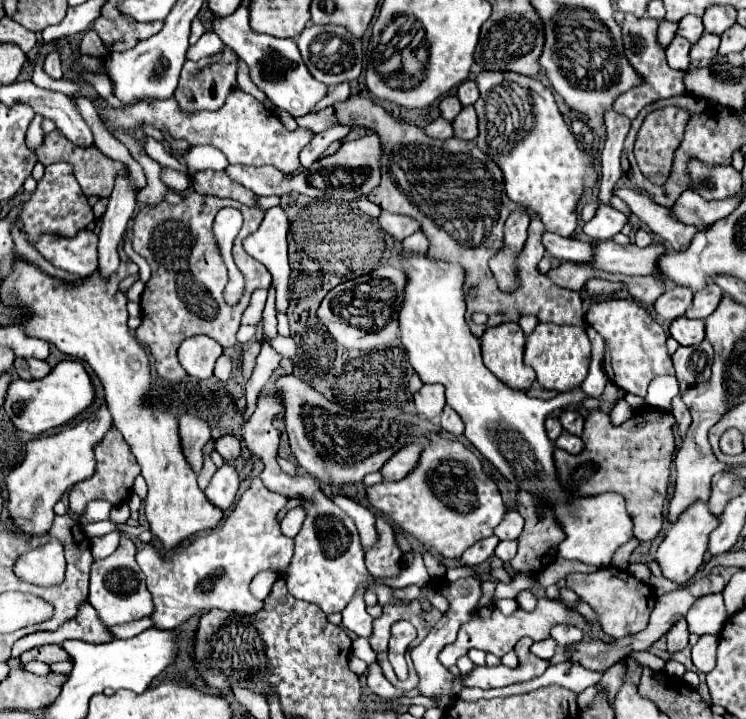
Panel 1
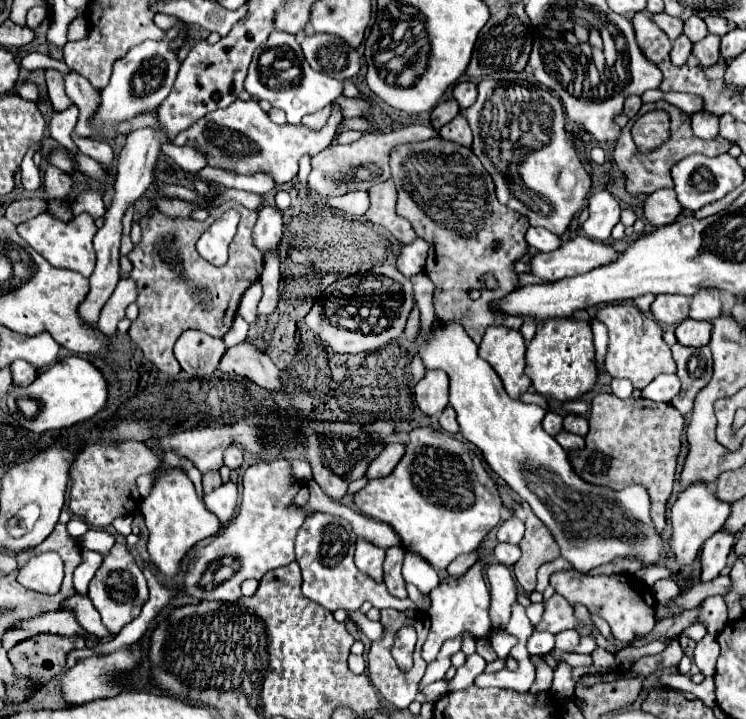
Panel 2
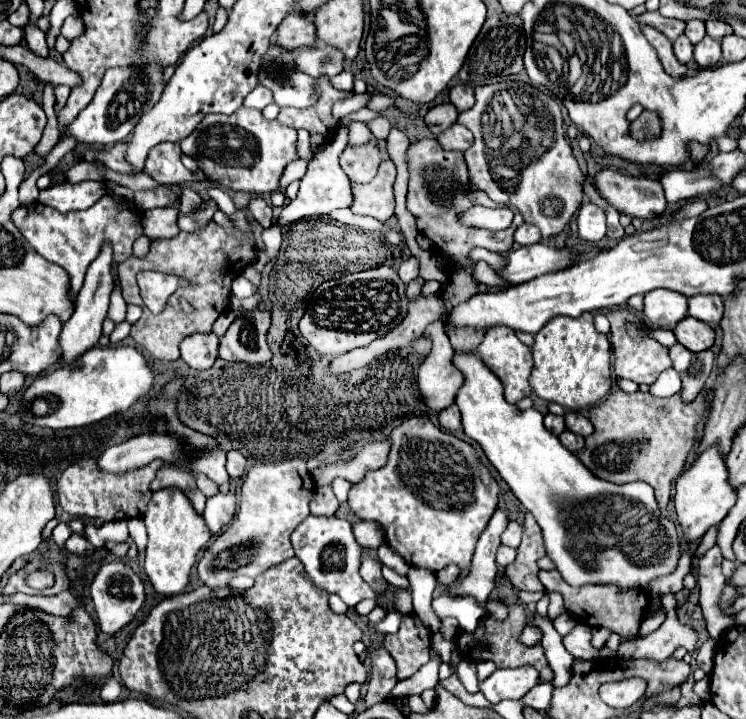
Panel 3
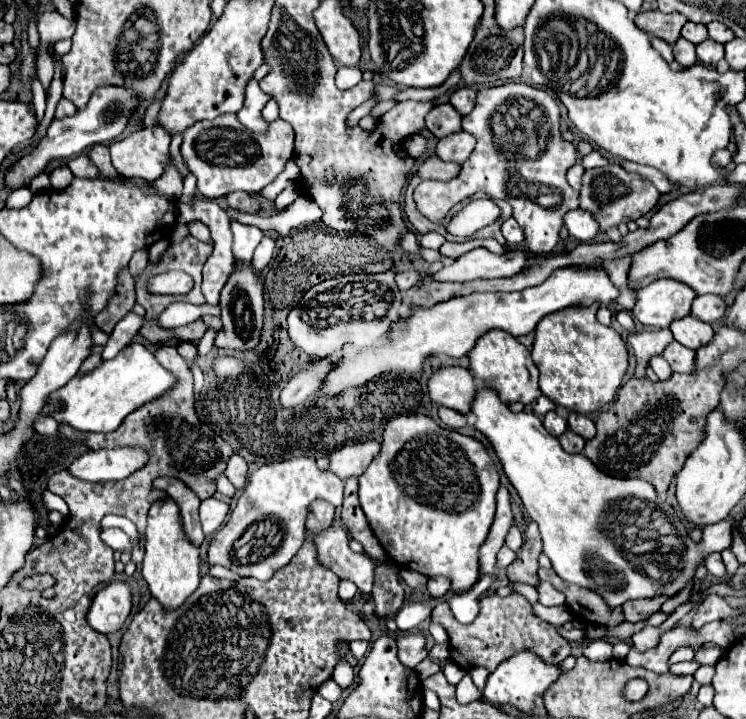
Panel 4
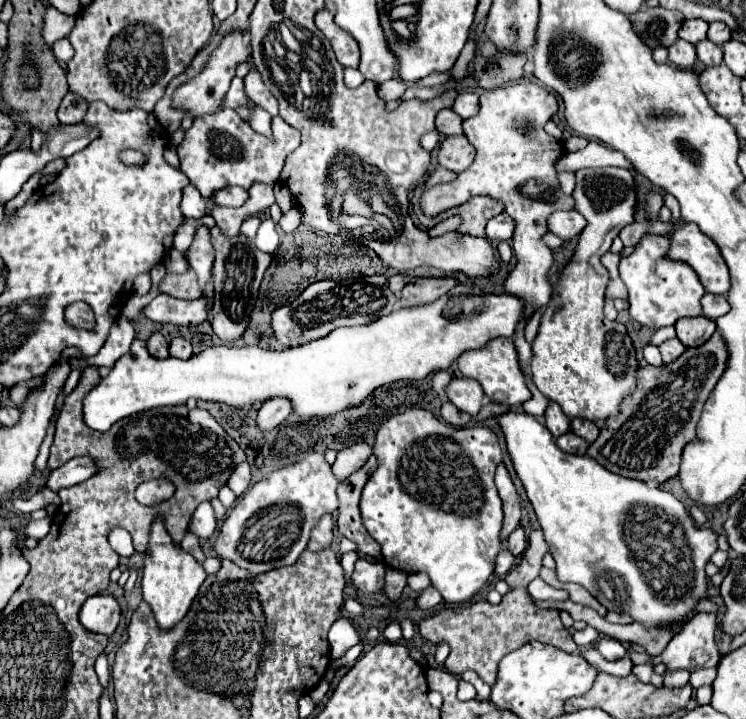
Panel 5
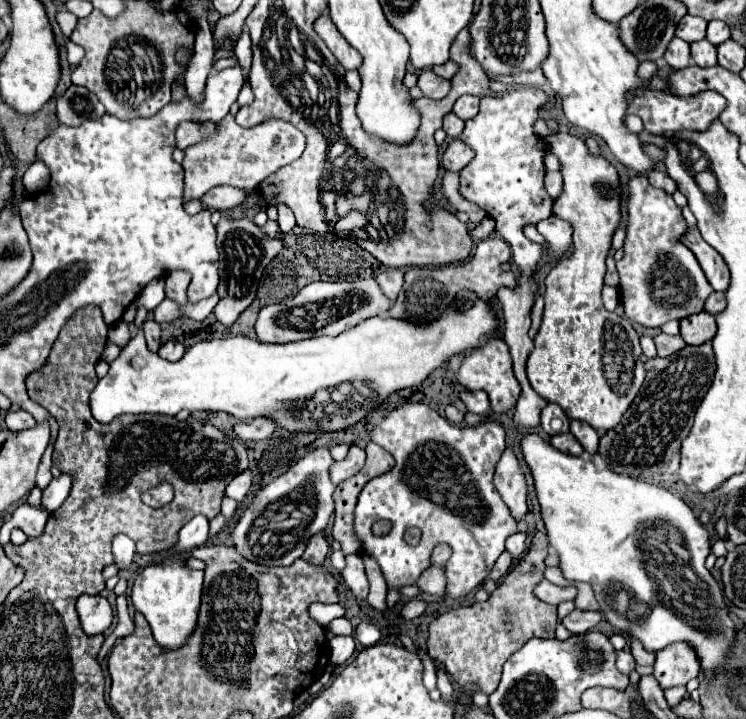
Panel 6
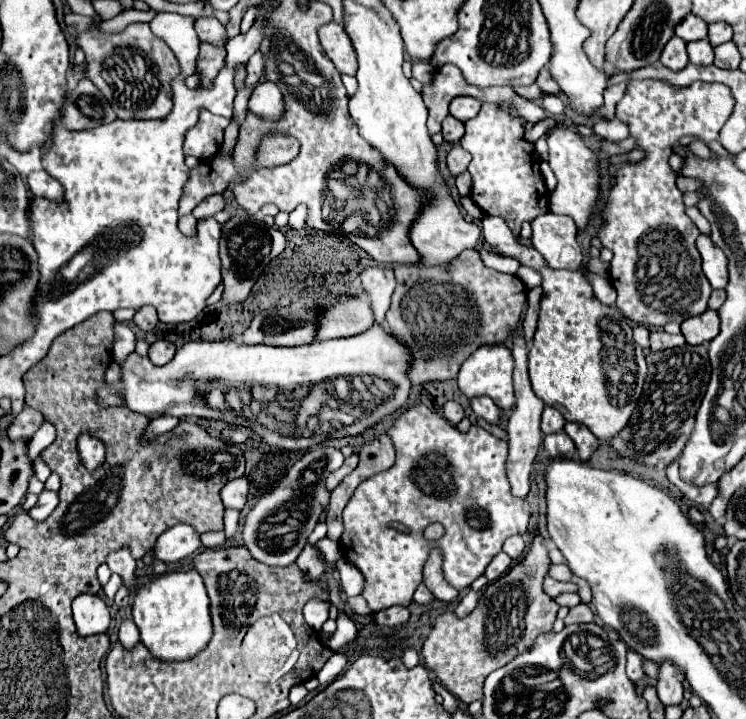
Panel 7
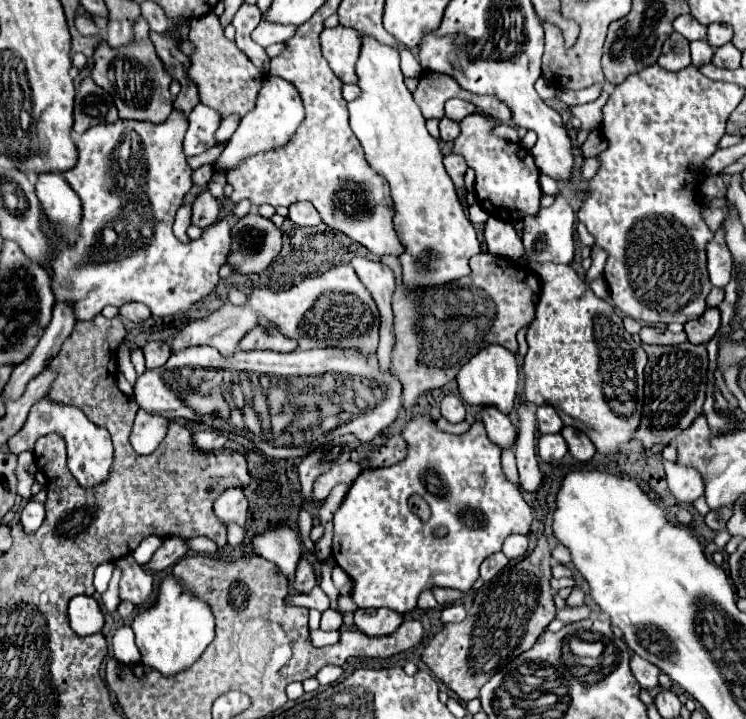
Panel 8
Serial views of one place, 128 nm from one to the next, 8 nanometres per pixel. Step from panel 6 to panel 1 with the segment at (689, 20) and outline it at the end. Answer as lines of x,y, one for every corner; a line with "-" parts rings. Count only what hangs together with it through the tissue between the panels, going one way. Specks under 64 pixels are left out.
684,16
684,18
680,20
678,34
680,34
680,36
684,36
688,42
696,44
696,42
700,40
700,36
704,34
702,18
698,18
698,16

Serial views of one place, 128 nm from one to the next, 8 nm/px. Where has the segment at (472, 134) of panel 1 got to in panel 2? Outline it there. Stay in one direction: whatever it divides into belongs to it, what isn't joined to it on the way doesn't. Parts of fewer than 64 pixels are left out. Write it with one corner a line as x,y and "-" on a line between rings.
456,116
452,122
440,128
440,138
456,142
460,146
470,146
472,144
472,130
468,122
462,116

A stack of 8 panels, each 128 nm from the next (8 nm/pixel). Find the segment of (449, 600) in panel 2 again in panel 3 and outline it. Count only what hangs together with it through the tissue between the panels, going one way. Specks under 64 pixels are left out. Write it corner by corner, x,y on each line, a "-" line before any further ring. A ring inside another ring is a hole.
498,508
490,524
478,538
470,572
456,588
450,588
452,594
472,594
478,602
486,602
489,599
498,576
496,552
500,546
500,536
506,530
506,526
508,514
504,508
-
444,618
444,620
442,620
440,632
442,632
442,636
444,636
446,640
454,640
454,636
458,634
458,630
460,630
460,626
458,626
458,622
456,622
454,618

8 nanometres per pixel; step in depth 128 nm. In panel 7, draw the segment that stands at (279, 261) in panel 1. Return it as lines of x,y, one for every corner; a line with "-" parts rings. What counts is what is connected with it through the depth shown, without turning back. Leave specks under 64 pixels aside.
214,194
214,196
208,196
206,200
202,200
196,208
194,208
194,218
196,220
202,220
202,218
210,218
214,216
216,212
220,212
224,208
224,198
220,194

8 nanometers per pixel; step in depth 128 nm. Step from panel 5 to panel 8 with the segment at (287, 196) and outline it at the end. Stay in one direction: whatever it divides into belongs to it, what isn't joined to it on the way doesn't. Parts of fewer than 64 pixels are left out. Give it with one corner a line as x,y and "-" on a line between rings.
296,202
290,206
288,218
298,226
316,226
322,222
318,210
310,202

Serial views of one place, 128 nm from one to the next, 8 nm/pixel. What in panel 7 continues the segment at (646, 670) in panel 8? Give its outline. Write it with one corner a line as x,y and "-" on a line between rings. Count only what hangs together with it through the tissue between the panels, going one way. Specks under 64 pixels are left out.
628,652
628,664
626,664
626,672
628,672
628,678
632,682
640,682
646,678
646,672
644,672
644,658
638,654
638,652

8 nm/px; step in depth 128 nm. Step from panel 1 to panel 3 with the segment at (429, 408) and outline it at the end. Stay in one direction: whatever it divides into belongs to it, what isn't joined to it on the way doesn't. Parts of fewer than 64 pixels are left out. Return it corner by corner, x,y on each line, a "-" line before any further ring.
438,320
428,324
426,334
430,334
434,348
432,354
420,364
418,388
426,406
440,412
454,404
456,394
462,388
464,376
452,364
454,350
448,336
442,332
442,324

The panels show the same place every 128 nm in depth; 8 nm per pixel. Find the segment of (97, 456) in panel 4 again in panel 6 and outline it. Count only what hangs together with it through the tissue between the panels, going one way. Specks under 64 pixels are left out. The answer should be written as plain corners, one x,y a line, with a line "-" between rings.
62,474
60,478
52,478
48,488
42,492
42,508
46,512
58,510
70,492
70,484
72,484
72,478
68,474

